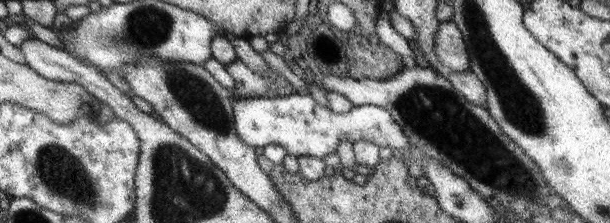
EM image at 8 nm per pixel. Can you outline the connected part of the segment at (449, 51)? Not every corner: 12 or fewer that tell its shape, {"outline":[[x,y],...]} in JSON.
{"outline":[[440,22],[435,55],[453,71],[470,69],[468,49],[455,22]]}

